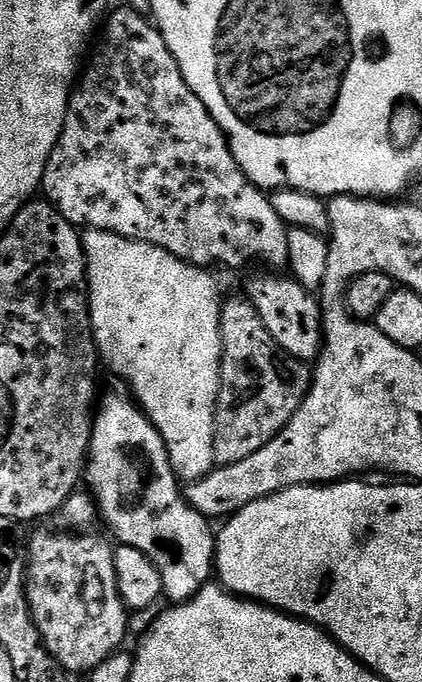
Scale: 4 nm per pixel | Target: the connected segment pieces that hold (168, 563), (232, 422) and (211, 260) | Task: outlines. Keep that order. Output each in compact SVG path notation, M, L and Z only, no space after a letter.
M112 392L95 409L86 461L86 488L117 541L142 550L160 573L163 595L172 599L169 601L182 602L209 579L214 532L208 529L209 517L191 508L182 497L159 432L125 396Z
M247 298L225 299L220 305L220 389L216 393L216 409L212 422L212 458L217 465L233 464L257 452L290 422L298 410L310 383L301 361L287 356L270 338L262 318Z
M116 12L104 24L104 33L100 36L100 45L92 52L92 57L83 65L74 87L68 97L68 109L64 115L64 123L60 126L60 135L48 155L44 166L42 181L43 199L73 224L84 230L97 228L103 232L113 232L125 236L128 240L141 240L143 244L153 244L180 260L197 266L212 266L208 264L225 264L228 268L240 268L251 260L261 260L261 265L272 270L280 270L288 263L288 228L274 214L271 199L256 185L248 180L247 174L240 169L234 154L228 148L228 138L214 121L206 106L190 90L190 86L180 73L180 67L170 54L166 42L161 38L159 30L147 19L143 20L136 12Z

